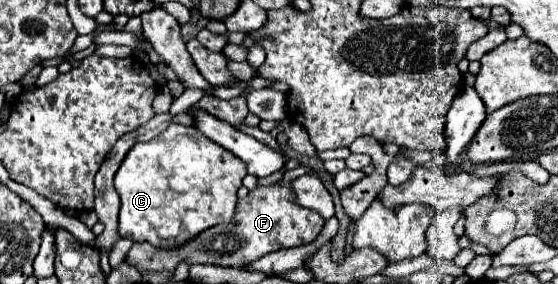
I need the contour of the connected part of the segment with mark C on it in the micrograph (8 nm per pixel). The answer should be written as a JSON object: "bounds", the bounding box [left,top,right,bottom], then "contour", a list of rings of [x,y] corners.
{"bounds":[115,123,247,245],"contour":[[[171,123],[163,133],[159,133],[159,137],[135,145],[115,175],[115,189],[121,197],[119,233],[123,237],[133,237],[135,241],[151,241],[151,245],[177,245],[193,239],[195,233],[201,233],[203,229],[229,223],[235,215],[237,189],[245,175],[247,167],[239,157],[203,137],[195,127]]]}

